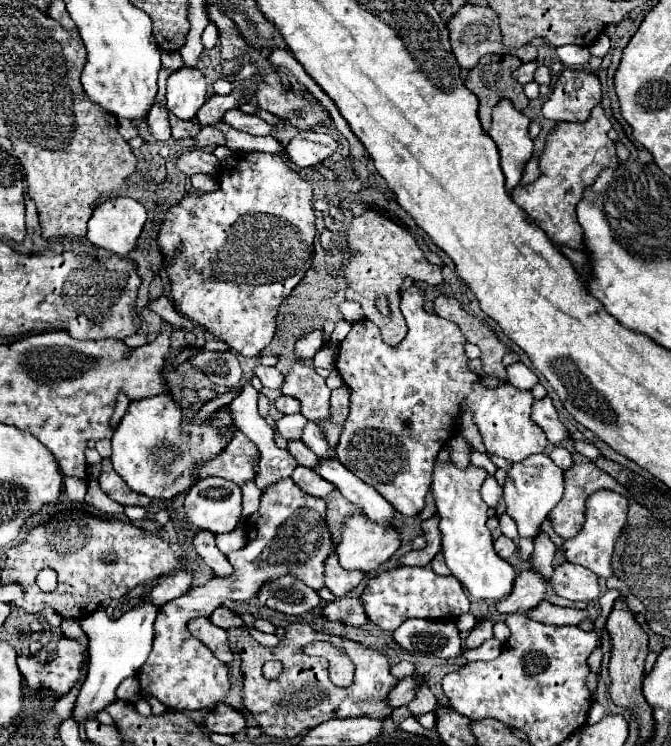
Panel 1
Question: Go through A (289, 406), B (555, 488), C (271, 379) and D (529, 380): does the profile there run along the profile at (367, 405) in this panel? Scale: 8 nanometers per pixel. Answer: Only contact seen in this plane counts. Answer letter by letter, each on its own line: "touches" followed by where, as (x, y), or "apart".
A: apart
B: touches (527, 457)
C: apart
D: touches (516, 387)

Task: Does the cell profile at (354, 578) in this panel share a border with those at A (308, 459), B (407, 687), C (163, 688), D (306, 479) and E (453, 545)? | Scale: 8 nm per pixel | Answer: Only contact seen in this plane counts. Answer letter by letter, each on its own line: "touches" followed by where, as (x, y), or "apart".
A: apart
B: apart
C: touches (324, 567)
D: apart
E: apart

